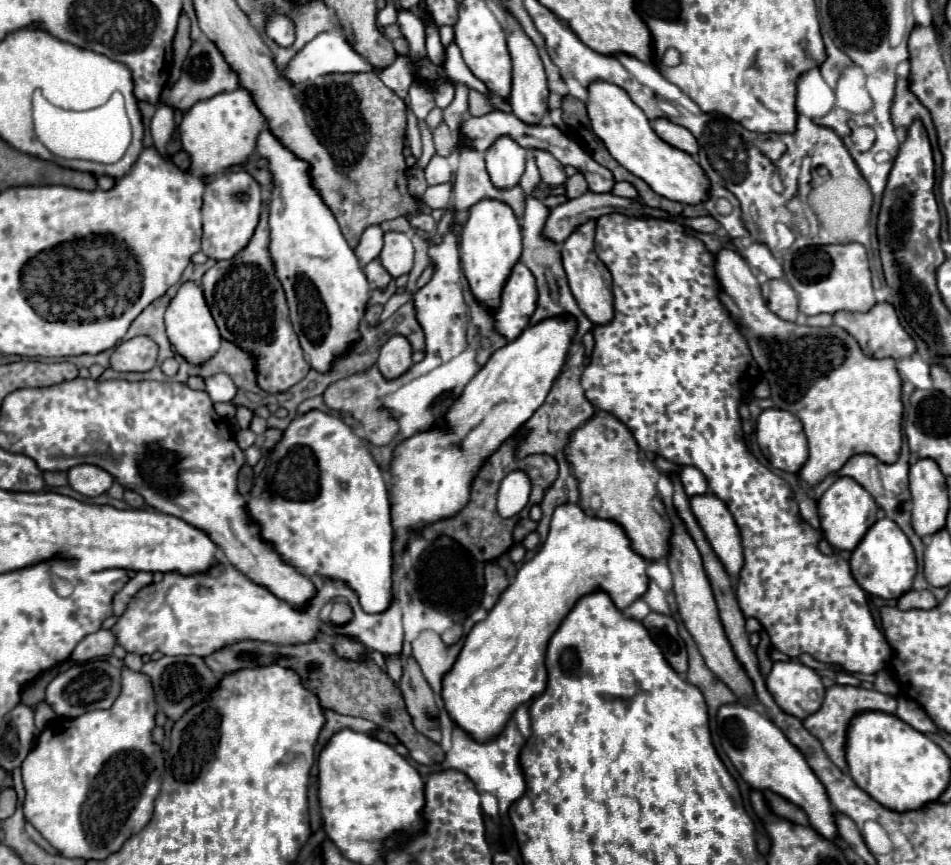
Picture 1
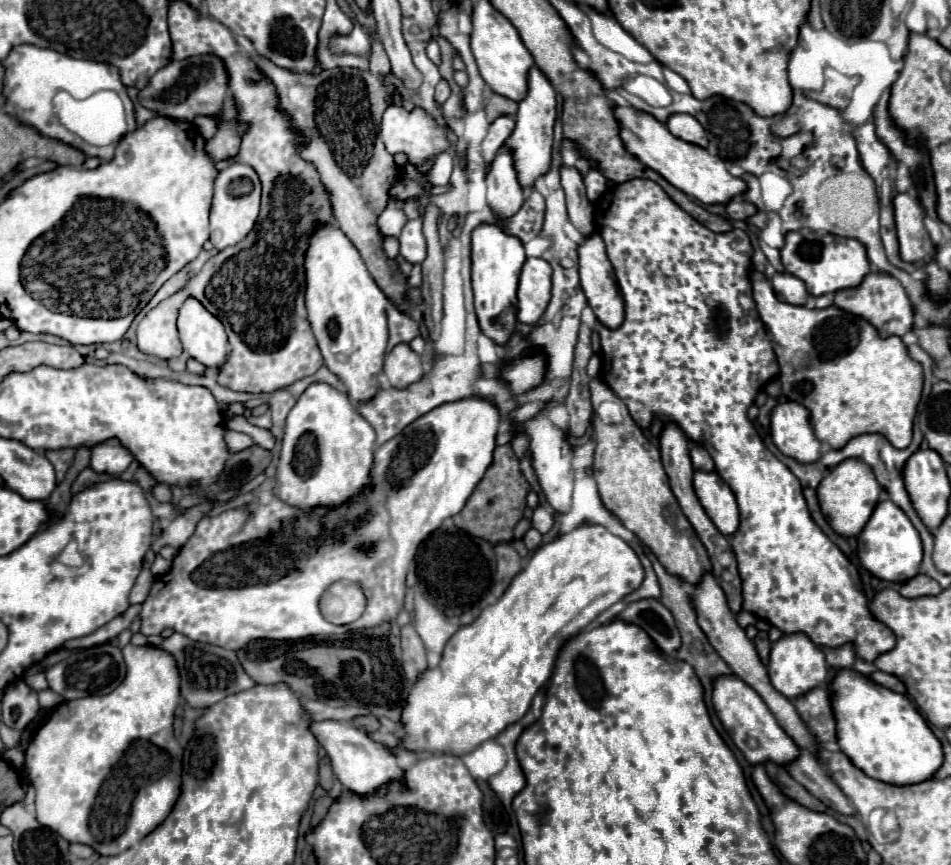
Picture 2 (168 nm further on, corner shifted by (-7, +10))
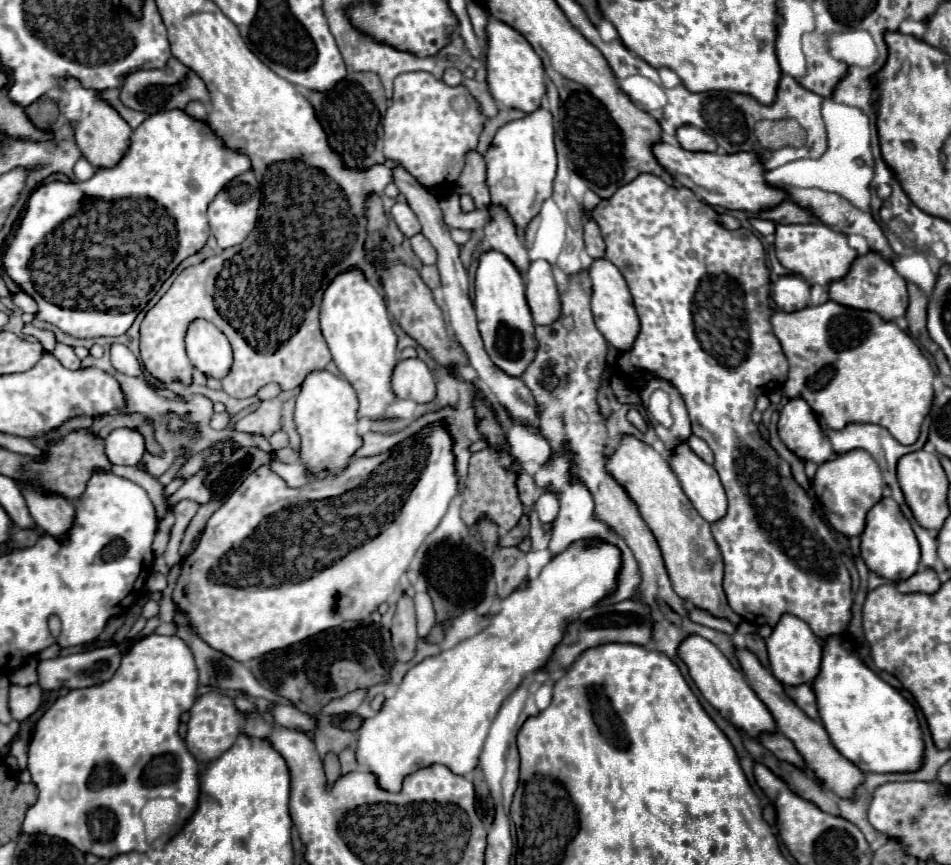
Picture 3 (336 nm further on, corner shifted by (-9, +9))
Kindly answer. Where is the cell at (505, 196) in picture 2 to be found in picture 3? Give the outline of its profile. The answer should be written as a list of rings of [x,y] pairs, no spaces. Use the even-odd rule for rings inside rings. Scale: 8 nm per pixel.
[[[492,207],[488,209],[488,213],[490,221],[484,227],[482,245],[504,253],[512,261],[512,265],[516,265],[516,269],[520,269],[520,273],[524,275],[530,265],[530,259],[520,235],[516,233],[514,223],[510,221],[508,213],[502,207]]]

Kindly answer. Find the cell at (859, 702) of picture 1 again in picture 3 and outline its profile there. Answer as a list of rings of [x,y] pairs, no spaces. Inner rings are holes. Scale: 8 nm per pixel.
[[[796,685],[796,687],[786,687],[788,697],[812,719],[818,719],[818,709],[816,709],[816,697],[812,693],[810,685]]]

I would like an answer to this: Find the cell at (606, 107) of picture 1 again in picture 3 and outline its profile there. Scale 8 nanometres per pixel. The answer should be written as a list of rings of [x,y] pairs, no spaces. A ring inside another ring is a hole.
[[[668,143],[654,145],[654,155],[660,165],[684,187],[692,189],[702,201],[714,207],[724,209],[742,209],[756,213],[756,209],[768,209],[768,205],[780,205],[780,201],[788,199],[784,189],[768,185],[764,173],[764,163],[758,153],[734,153],[734,155],[718,155],[718,153],[692,153],[682,147],[672,147]]]

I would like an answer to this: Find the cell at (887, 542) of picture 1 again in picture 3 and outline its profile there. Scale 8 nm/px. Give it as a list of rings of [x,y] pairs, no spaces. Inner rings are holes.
[[[884,497],[880,503],[876,503],[866,517],[866,529],[860,535],[860,557],[868,565],[868,569],[888,581],[904,581],[912,577],[918,569],[920,561],[920,545],[916,541],[916,535],[908,523],[908,519],[902,515],[900,507],[892,497]]]

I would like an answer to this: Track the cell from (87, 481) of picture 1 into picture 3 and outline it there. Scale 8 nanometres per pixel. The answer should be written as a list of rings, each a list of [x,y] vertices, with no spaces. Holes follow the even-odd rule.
[[[114,429],[106,437],[106,455],[116,465],[138,465],[144,455],[144,437],[134,429]]]

